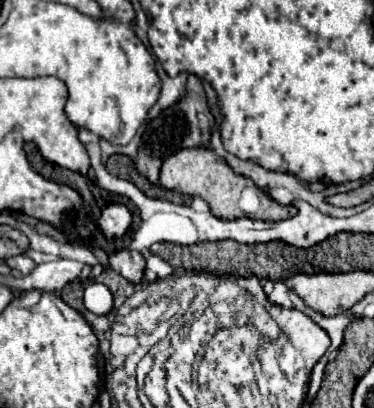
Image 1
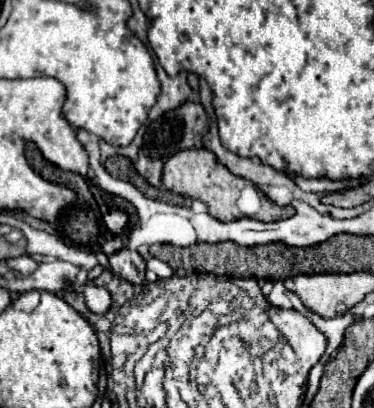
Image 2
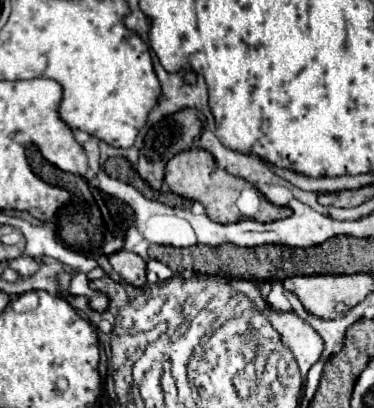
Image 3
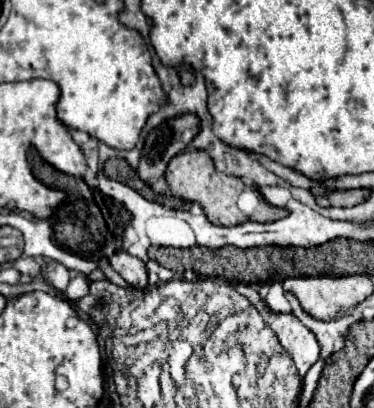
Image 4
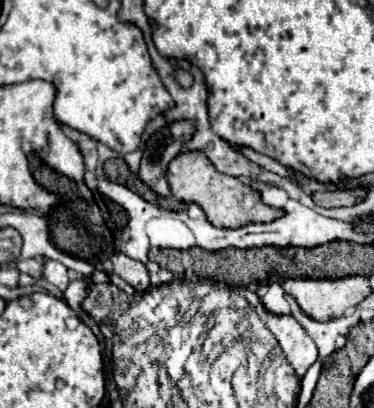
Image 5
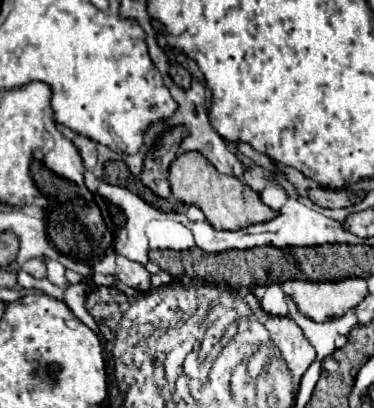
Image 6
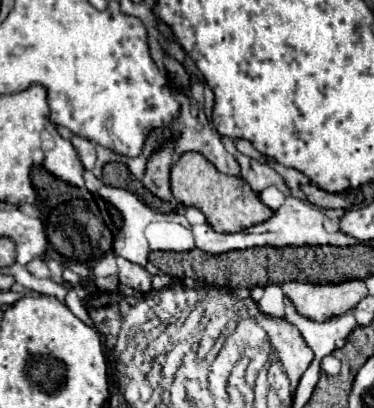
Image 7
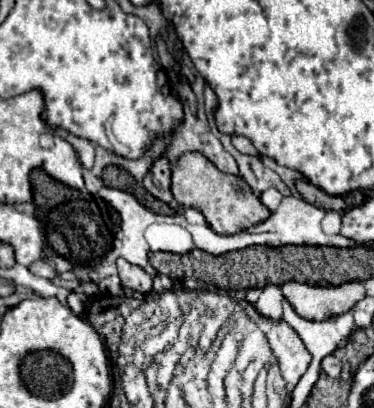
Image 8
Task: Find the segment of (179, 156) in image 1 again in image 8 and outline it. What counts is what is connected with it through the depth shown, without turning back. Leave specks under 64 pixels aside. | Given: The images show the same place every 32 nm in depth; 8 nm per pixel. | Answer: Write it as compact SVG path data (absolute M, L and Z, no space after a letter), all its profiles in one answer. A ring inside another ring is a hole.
M188 152L184 154L176 168L172 170L172 194L178 204L196 208L204 214L208 226L222 236L230 236L236 232L242 232L244 228L250 228L258 222L264 222L270 216L270 210L252 194L246 182L240 180L240 190L236 192L232 188L230 174L220 172L206 156L200 152Z

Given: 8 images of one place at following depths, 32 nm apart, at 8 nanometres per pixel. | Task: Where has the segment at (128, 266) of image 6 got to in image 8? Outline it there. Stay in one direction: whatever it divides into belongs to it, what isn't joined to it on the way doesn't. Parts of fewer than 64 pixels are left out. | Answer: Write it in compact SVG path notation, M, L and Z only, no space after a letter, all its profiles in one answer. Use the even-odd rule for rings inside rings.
M122 258L116 260L116 266L118 266L118 276L120 276L124 288L130 288L130 290L140 292L140 294L152 292L152 276L148 276L142 268L138 268Z

